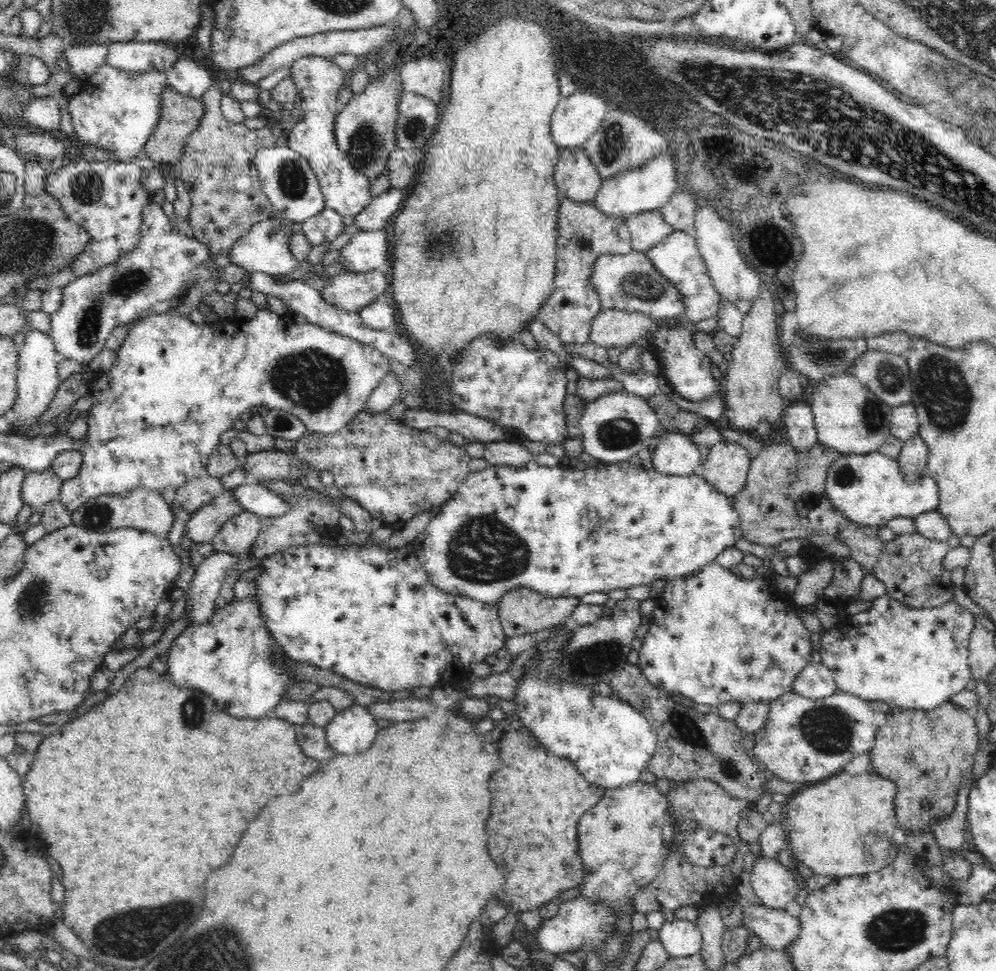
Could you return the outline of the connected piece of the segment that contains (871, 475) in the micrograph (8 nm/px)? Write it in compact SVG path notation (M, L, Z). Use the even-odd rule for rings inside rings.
M870 451L863 455L842 455L826 474L826 493L842 515L850 521L864 526L886 526L889 520L898 517L913 519L924 512L938 509L939 488L929 473L915 481L902 477L898 459L884 455L880 451Z

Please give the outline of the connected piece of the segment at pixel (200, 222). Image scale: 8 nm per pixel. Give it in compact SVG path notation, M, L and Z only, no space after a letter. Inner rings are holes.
M215 81L200 98L204 103L204 114L200 124L187 136L183 155L175 170L188 189L191 200L188 222L194 231L194 239L202 242L211 254L225 255L258 221L272 217L272 203L261 187L254 157L258 150L276 146L277 136L265 126L250 129L244 123L226 120L221 111L222 91ZM238 176L250 178L248 190L238 190Z

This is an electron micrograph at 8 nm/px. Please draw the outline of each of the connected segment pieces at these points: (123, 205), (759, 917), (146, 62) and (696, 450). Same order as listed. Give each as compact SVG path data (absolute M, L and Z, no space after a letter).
M80 159L78 162L56 164L56 170L48 175L48 194L62 203L66 215L90 238L84 252L76 256L72 266L76 278L95 274L100 268L114 264L120 260L120 256L132 254L140 244L143 208L148 201L152 201L152 193L146 193L138 182L139 176L144 176L145 171L132 162L89 162Z
M742 905L742 925L760 938L761 945L784 950L800 936L800 919L786 912L761 905Z
M108 42L106 64L120 70L165 72L180 54L162 42Z
M667 431L657 437L658 444L648 464L658 472L670 476L688 476L703 462L705 451L690 439L690 435Z

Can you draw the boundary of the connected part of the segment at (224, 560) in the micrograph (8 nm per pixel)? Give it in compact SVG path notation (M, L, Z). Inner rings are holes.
M214 551L207 556L195 569L191 587L187 592L189 600L186 608L189 609L189 624L204 624L215 612L216 598L224 578L232 572L232 568L240 560L252 556L251 552L234 555L232 553Z

